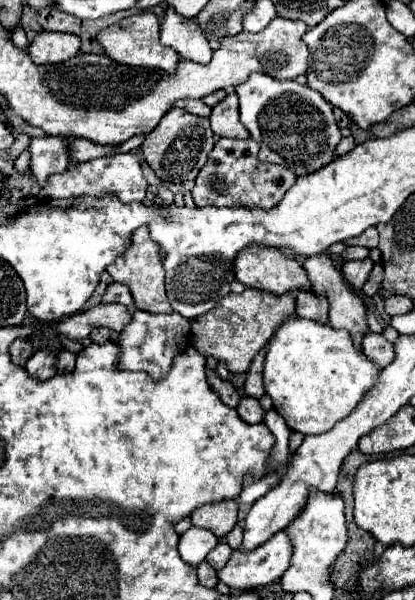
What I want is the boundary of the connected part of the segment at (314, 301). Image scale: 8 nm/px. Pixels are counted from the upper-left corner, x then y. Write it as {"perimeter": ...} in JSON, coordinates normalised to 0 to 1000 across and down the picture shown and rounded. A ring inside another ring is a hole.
{"perimeter":[[[716,487],[711,490],[711,523],[725,530],[745,530],[745,533],[764,533],[788,540],[788,497],[759,493],[754,487]]]}

